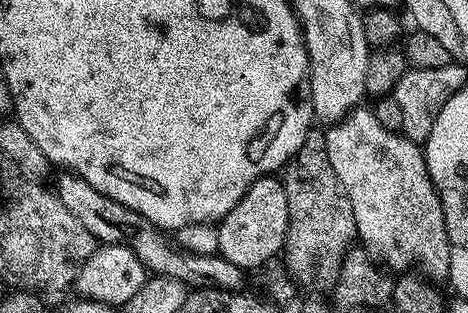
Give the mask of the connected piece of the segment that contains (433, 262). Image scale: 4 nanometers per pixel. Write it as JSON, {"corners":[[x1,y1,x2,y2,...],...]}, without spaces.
{"corners":[[364,109,350,111,342,121,331,123,323,131,326,156,330,156,330,168,334,168,334,176,338,176,340,186,350,200,359,241,381,267,395,272,408,272,415,268,423,277,437,284,443,283,450,272,448,229,442,200,428,175,424,151,403,133,382,128,375,113]]}

